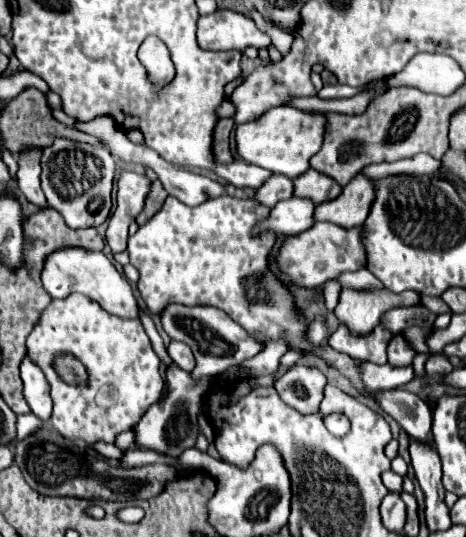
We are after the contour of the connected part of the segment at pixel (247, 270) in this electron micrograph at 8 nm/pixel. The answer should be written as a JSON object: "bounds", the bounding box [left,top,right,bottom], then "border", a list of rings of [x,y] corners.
{"bounds":[128,196,432,442],"border":[[[168,196],[162,210],[156,216],[152,216],[144,226],[140,226],[134,236],[128,238],[130,264],[136,266],[140,272],[138,290],[140,290],[142,300],[146,302],[148,310],[152,314],[160,314],[170,302],[178,302],[178,304],[186,304],[186,306],[196,306],[196,304],[216,306],[216,308],[224,310],[234,322],[238,322],[244,330],[262,332],[266,338],[286,340],[292,350],[300,350],[302,354],[314,354],[314,356],[322,358],[328,366],[336,368],[342,376],[346,376],[356,390],[370,394],[370,398],[374,398],[378,402],[378,406],[386,414],[390,414],[410,436],[430,442],[432,412],[422,398],[418,398],[416,394],[412,394],[408,390],[400,390],[400,388],[372,392],[372,390],[364,388],[364,382],[360,376],[360,364],[364,364],[364,360],[352,360],[350,356],[344,356],[342,352],[336,352],[330,346],[320,348],[320,346],[310,346],[306,342],[308,322],[306,322],[304,314],[296,308],[290,286],[280,282],[268,268],[268,256],[276,244],[276,234],[274,232],[260,232],[258,236],[252,234],[256,224],[260,224],[268,216],[270,216],[270,208],[256,204],[254,198],[240,200],[240,198],[232,198],[232,196],[222,196],[222,198],[214,198],[200,206],[190,208],[190,206],[182,204],[180,200],[176,200],[174,196]]]}

